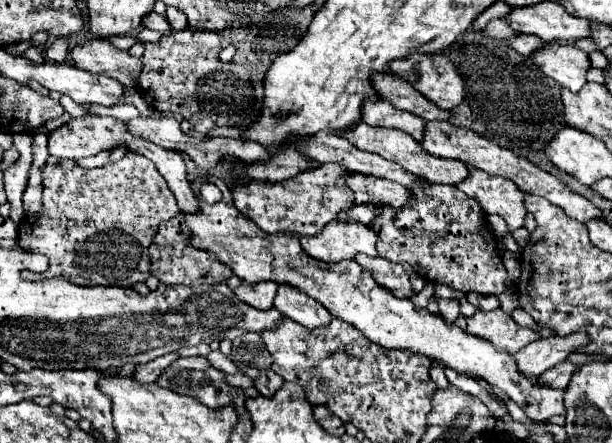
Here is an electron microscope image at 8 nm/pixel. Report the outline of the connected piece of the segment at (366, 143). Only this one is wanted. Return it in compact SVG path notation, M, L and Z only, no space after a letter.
M360 122L354 130L344 130L344 132L338 132L342 138L350 140L354 146L358 146L360 150L364 152L374 152L374 154L380 154L384 160L390 160L390 162L396 162L398 166L402 166L406 172L410 174L416 174L428 182L434 182L434 184L450 184L450 186L456 186L458 182L462 182L464 178L468 178L468 168L464 162L454 162L454 160L446 160L446 158L438 158L438 156L432 156L432 154L426 154L426 150L422 150L422 146L418 146L418 142L406 134L406 132L400 132L400 130L390 130L390 128L372 128L364 122Z

